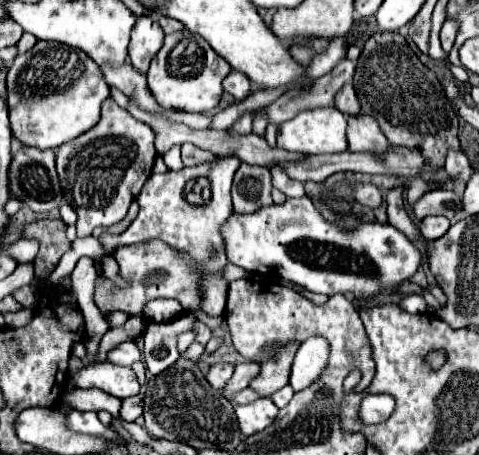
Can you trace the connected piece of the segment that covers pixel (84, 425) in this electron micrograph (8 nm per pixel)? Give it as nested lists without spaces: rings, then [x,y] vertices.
[[[71,410],[67,426],[73,432],[81,432],[81,434],[91,434],[91,436],[105,436],[111,438],[113,432],[101,424],[101,420],[97,418],[95,412],[79,412],[79,410]]]

